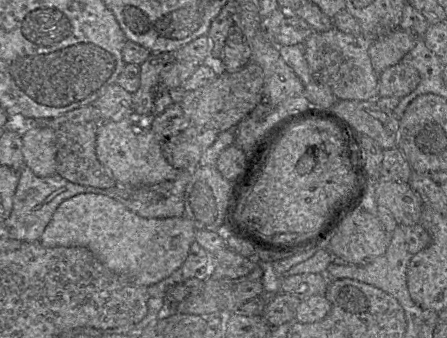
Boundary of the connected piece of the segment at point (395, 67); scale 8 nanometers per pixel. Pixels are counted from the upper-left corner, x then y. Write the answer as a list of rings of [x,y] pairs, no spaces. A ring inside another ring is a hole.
[[[394,62],[381,70],[381,94],[403,96],[420,81],[418,70],[405,62]]]

